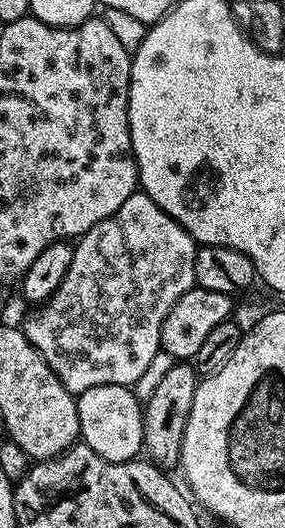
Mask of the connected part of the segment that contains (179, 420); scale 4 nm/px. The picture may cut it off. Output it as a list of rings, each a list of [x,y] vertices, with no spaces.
[[[175,362],[172,369],[161,379],[143,408],[143,452],[156,468],[173,470],[179,468],[181,442],[185,426],[193,406],[193,396],[199,385],[200,377],[196,369],[187,362]]]

